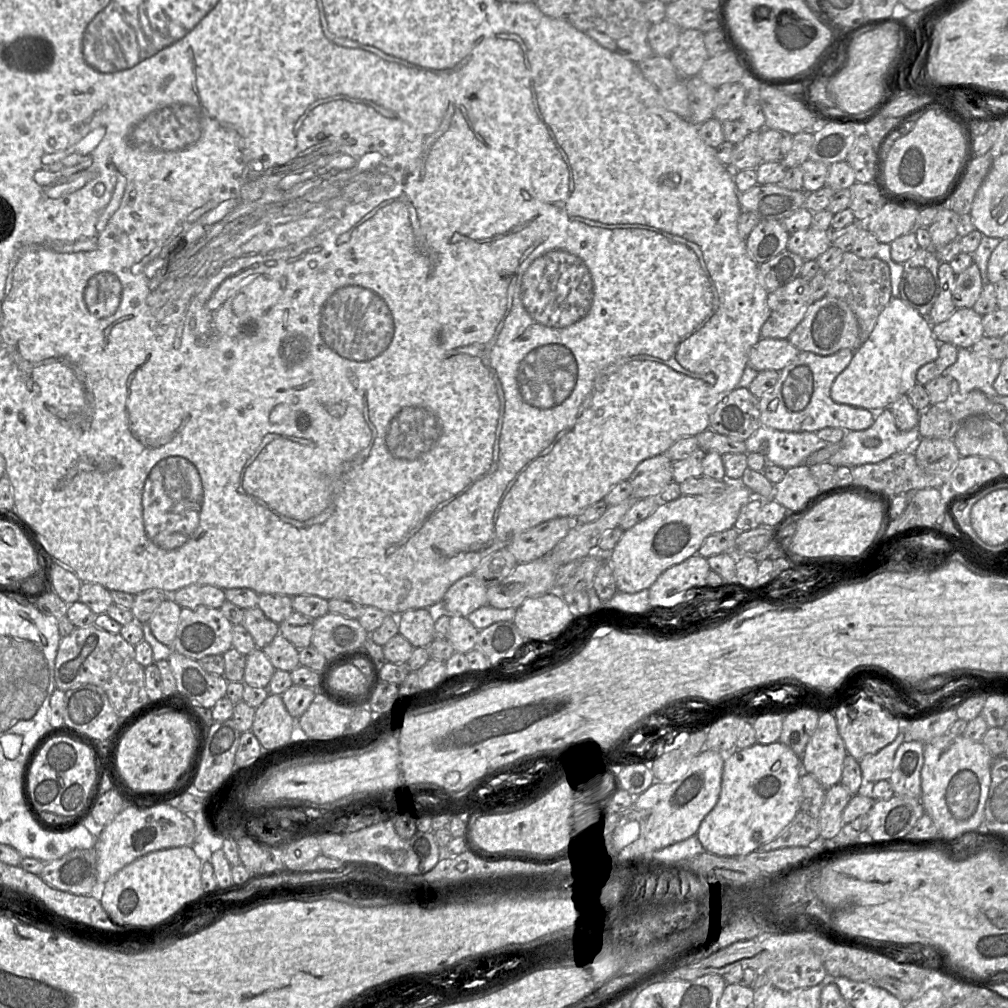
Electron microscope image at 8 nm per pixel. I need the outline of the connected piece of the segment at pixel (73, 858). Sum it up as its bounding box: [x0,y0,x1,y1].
[41,849,97,895]

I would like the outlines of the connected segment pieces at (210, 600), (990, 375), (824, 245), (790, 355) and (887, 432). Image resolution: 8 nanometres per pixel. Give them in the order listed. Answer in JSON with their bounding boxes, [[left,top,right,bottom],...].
[[168,585,226,609],[944,348,1000,397],[786,227,829,261],[749,338,799,371],[827,409,919,467]]

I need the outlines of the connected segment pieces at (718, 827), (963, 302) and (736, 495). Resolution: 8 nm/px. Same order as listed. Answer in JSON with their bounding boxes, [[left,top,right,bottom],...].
[[696,742,801,856],[953,262,983,308],[609,482,755,594]]

